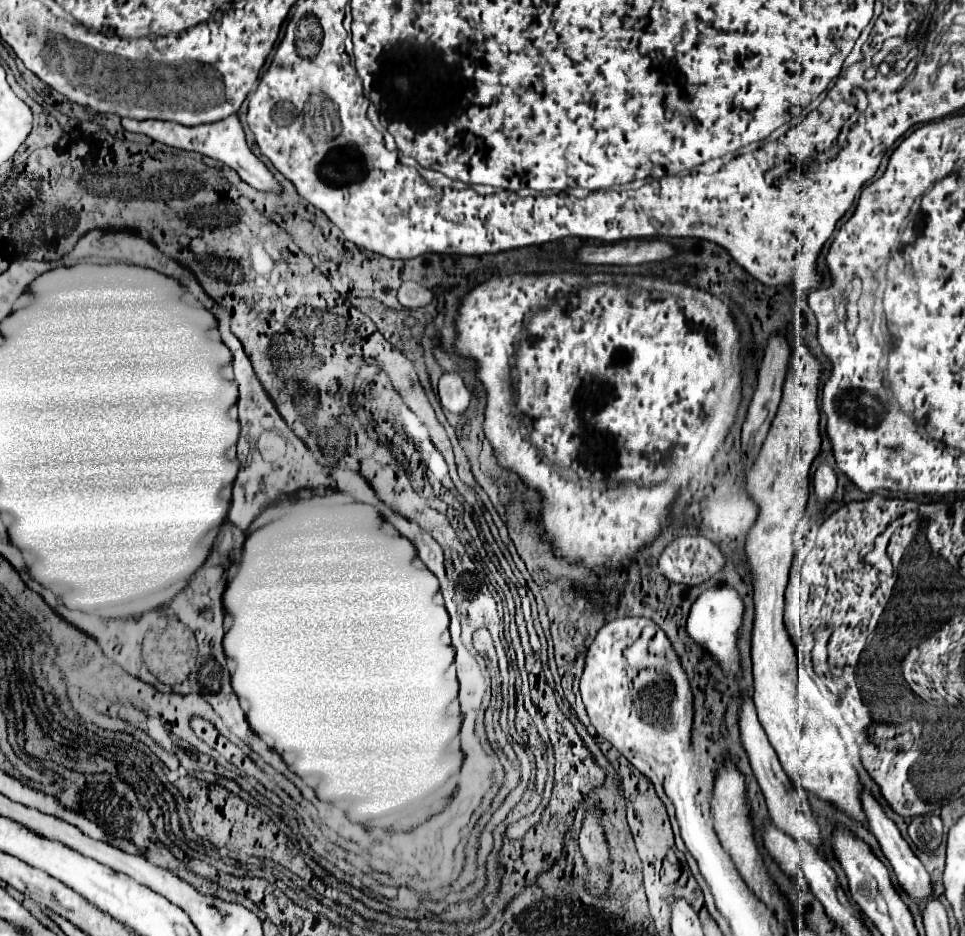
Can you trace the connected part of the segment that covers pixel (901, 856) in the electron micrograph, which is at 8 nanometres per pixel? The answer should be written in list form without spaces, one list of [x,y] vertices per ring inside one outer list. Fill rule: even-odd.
[[[859,784],[861,790],[859,790],[859,798],[861,798],[861,808],[865,810],[865,816],[867,816],[867,822],[869,822],[869,830],[873,832],[873,836],[877,838],[883,854],[887,856],[887,860],[891,862],[895,874],[897,874],[897,880],[899,884],[909,892],[909,896],[919,904],[921,900],[925,900],[927,896],[933,894],[933,888],[931,888],[931,880],[929,880],[929,874],[925,870],[925,866],[919,862],[919,858],[913,854],[913,850],[909,848],[909,844],[903,840],[899,828],[895,826],[895,822],[885,814],[881,802],[871,794],[871,790],[863,784]]]

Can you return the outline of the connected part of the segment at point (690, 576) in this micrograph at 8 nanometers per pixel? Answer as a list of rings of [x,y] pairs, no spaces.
[[[679,536],[659,554],[659,570],[671,582],[697,586],[725,564],[719,548],[705,536]]]

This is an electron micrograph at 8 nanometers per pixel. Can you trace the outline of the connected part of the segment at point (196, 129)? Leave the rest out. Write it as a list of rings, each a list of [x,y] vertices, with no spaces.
[[[233,114],[221,122],[213,122],[213,124],[201,124],[201,126],[181,126],[177,122],[165,122],[165,120],[129,120],[129,118],[123,118],[121,120],[123,128],[127,128],[129,132],[139,132],[139,134],[145,134],[161,144],[167,144],[167,146],[175,146],[175,148],[181,148],[181,150],[193,150],[193,152],[199,152],[203,156],[209,156],[213,160],[219,160],[221,164],[229,166],[231,170],[235,170],[241,180],[245,180],[249,186],[253,186],[255,190],[261,190],[261,192],[271,192],[271,194],[281,194],[283,192],[283,186],[279,184],[279,180],[267,170],[267,166],[249,150],[247,142],[245,142],[245,132],[239,124],[239,118]]]

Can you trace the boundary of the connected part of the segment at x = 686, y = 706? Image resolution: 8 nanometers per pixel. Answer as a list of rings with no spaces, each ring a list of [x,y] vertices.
[[[643,616],[607,622],[587,650],[581,696],[597,734],[611,742],[657,790],[657,758],[673,758],[673,742],[689,742],[693,722],[691,688],[661,626]]]

